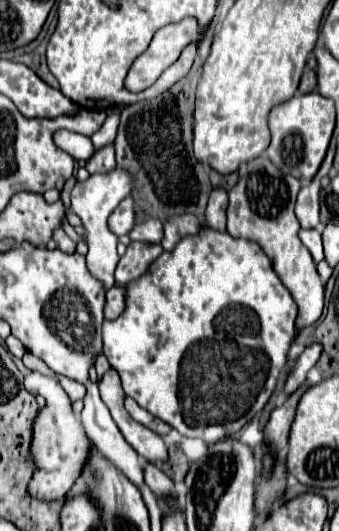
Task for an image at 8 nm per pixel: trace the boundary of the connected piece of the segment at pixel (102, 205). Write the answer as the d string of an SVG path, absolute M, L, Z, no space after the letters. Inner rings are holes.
M114 168L112 172L102 172L102 174L90 174L88 180L76 182L72 190L72 212L80 216L84 228L86 228L86 238L88 238L88 256L86 264L88 270L92 272L94 278L102 280L106 288L114 284L114 270L118 266L120 256L116 254L116 244L118 236L108 230L108 216L114 212L114 208L132 194L134 186L134 176L128 172L128 168Z

